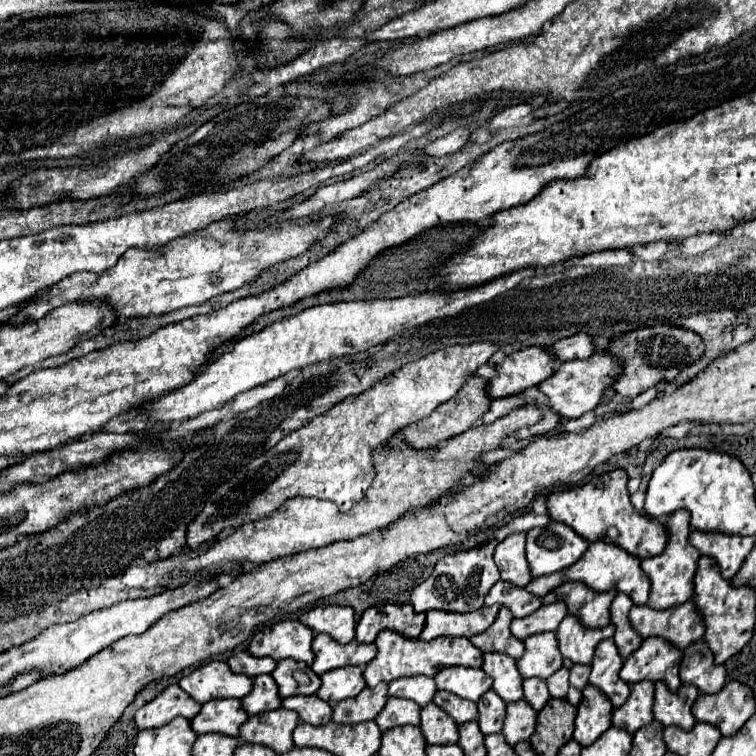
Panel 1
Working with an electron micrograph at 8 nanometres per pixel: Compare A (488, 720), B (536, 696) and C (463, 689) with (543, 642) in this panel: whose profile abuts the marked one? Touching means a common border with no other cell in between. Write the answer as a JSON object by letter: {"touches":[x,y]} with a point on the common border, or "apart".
{"A":"apart","B":{"touches":[536,677]},"C":"apart"}

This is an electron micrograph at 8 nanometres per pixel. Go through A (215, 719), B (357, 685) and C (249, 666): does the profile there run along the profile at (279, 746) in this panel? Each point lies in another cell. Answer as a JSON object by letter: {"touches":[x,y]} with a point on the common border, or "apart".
{"A":{"touches":[240,726]},"B":"apart","C":"apart"}

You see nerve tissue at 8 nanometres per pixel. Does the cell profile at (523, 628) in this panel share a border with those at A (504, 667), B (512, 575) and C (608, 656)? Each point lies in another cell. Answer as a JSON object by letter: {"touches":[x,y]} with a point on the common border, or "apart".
{"A":"apart","B":"apart","C":"apart"}

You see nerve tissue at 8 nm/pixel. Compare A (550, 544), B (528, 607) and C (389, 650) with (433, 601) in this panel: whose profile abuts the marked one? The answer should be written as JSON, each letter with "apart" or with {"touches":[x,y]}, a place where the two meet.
{"A":{"touches":[538,526]},"B":{"touches":[488,591]},"C":"apart"}

